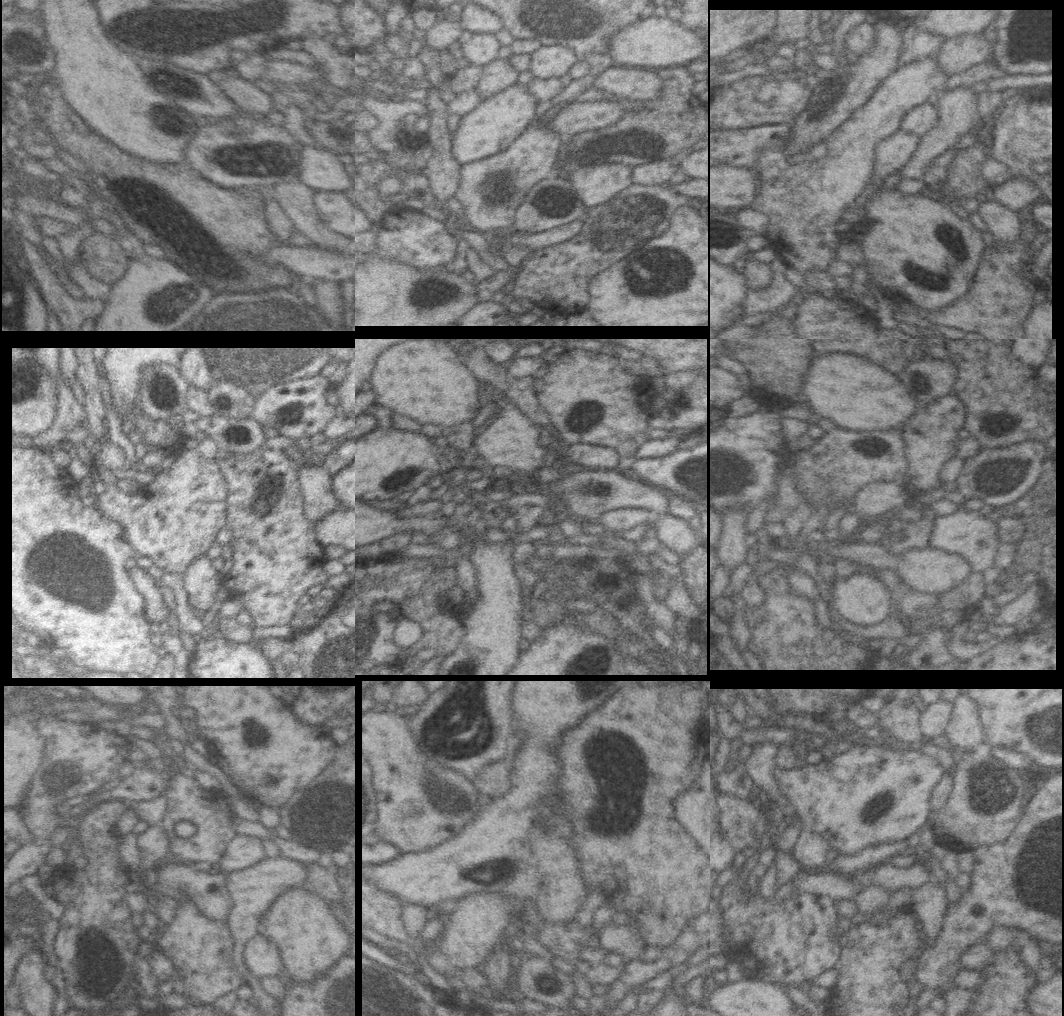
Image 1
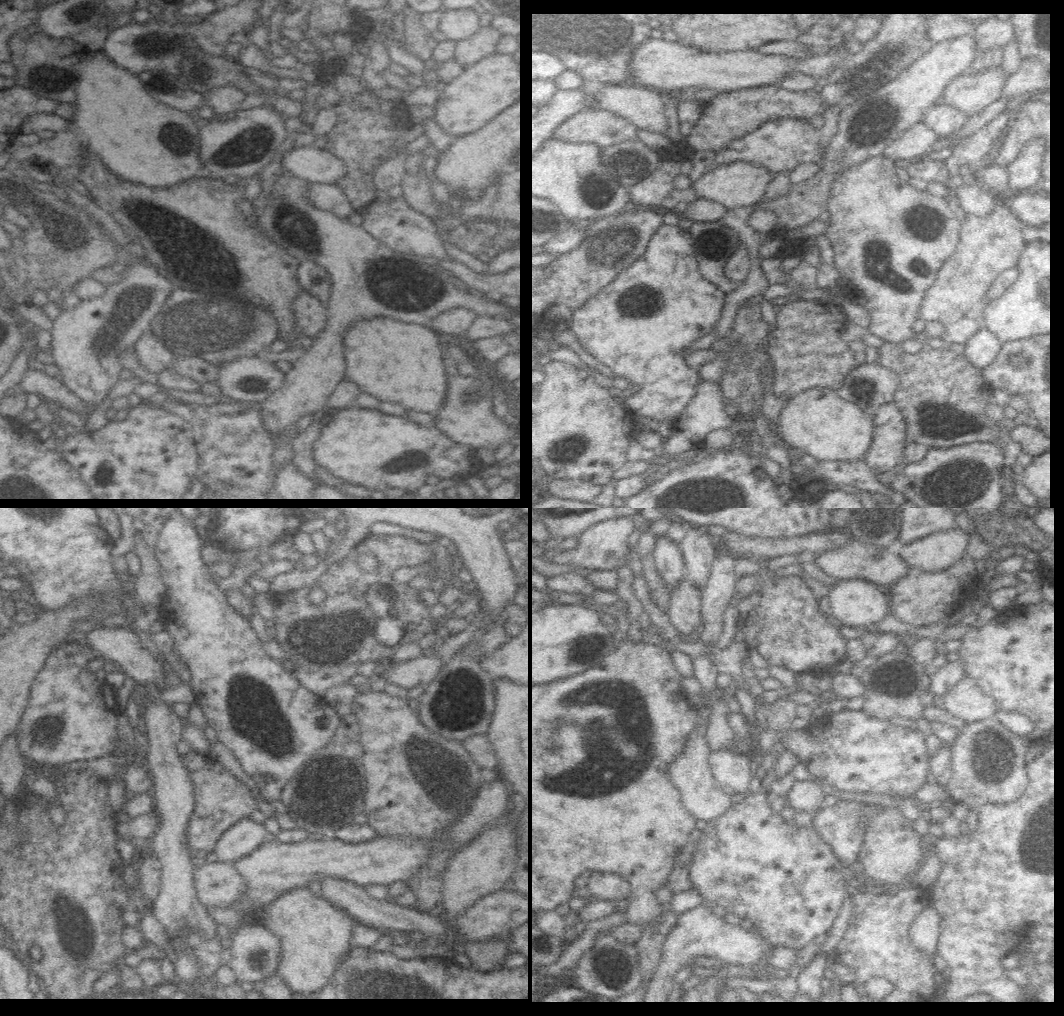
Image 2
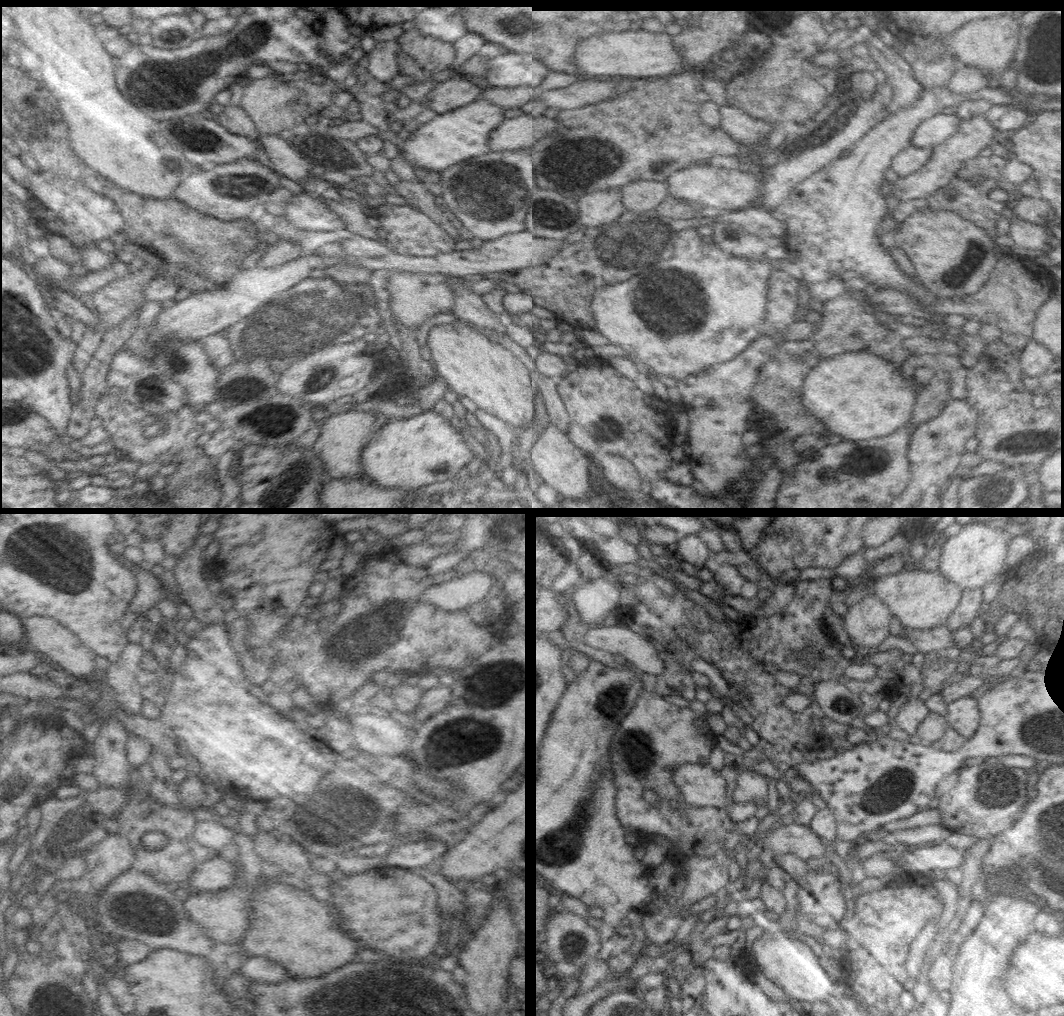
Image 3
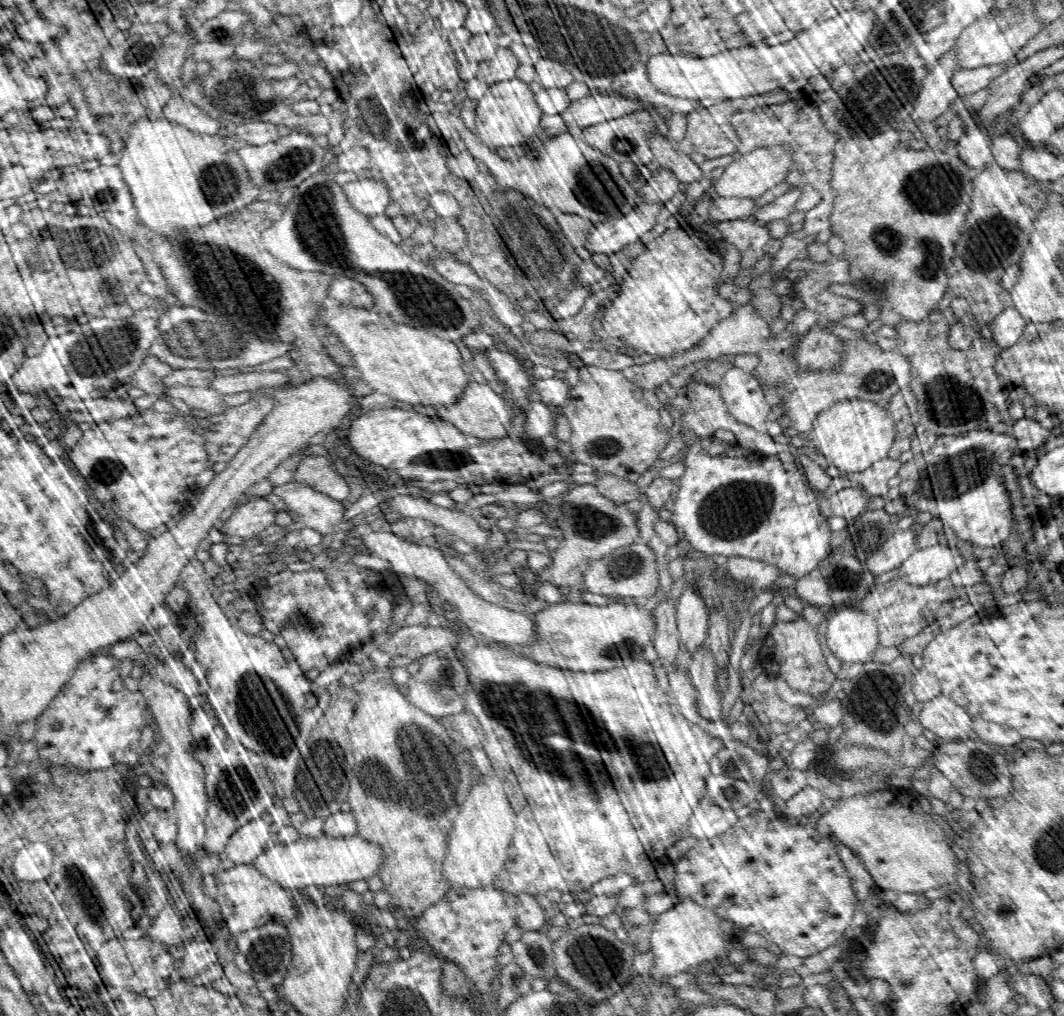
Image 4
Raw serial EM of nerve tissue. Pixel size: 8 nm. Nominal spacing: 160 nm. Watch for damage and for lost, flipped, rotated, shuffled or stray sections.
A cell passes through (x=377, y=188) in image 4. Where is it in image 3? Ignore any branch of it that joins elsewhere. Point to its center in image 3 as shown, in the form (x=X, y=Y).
(x=287, y=161)

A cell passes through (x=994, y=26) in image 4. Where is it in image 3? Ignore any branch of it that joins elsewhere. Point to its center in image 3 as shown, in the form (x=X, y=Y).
(x=976, y=134)

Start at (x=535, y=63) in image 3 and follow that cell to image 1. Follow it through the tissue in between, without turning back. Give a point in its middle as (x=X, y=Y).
(x=546, y=63)

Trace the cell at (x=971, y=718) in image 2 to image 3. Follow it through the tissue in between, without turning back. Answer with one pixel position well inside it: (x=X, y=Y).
(x=962, y=714)

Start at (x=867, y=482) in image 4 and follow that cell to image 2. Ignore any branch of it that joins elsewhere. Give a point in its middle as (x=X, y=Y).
(x=922, y=516)

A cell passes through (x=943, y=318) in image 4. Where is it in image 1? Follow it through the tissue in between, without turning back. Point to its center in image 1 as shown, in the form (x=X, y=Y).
(x=999, y=390)

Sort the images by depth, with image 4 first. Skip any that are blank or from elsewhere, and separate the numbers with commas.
4, 2, 1, 3

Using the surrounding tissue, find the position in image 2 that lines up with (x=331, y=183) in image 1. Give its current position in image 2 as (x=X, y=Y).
(x=307, y=167)

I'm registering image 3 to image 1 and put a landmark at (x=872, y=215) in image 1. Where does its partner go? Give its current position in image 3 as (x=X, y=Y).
(x=887, y=212)

